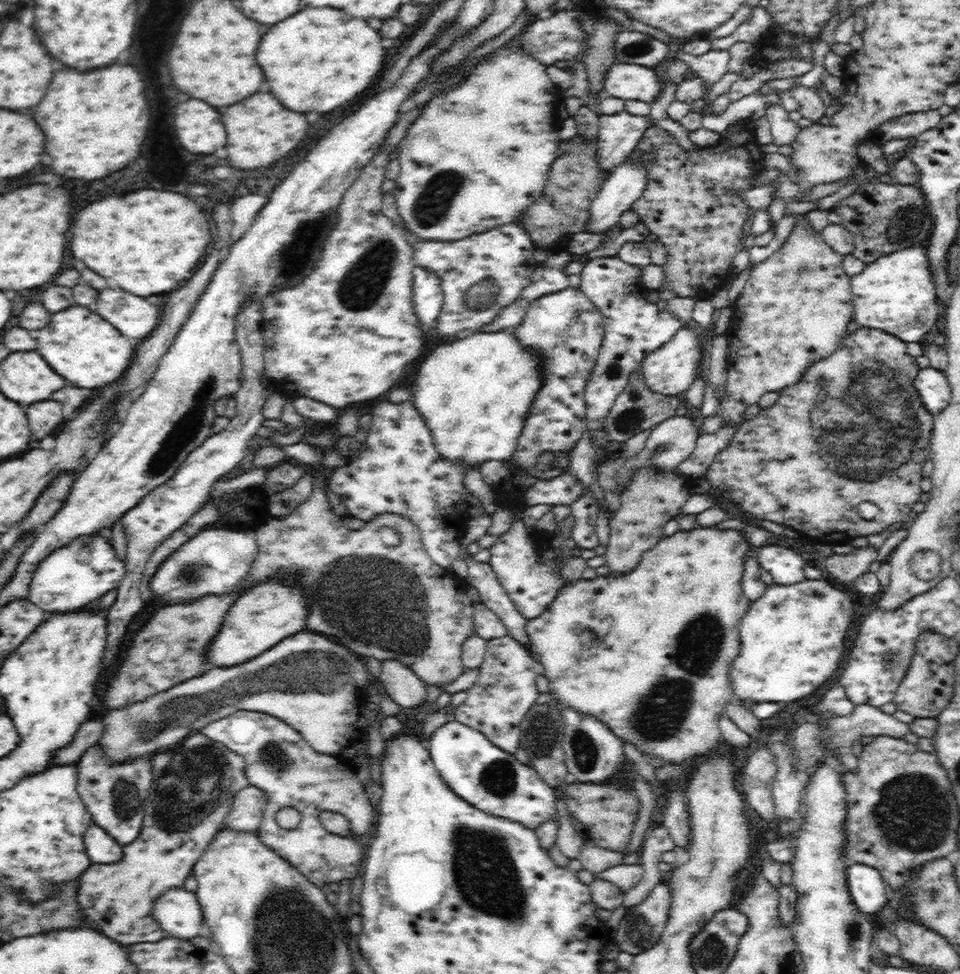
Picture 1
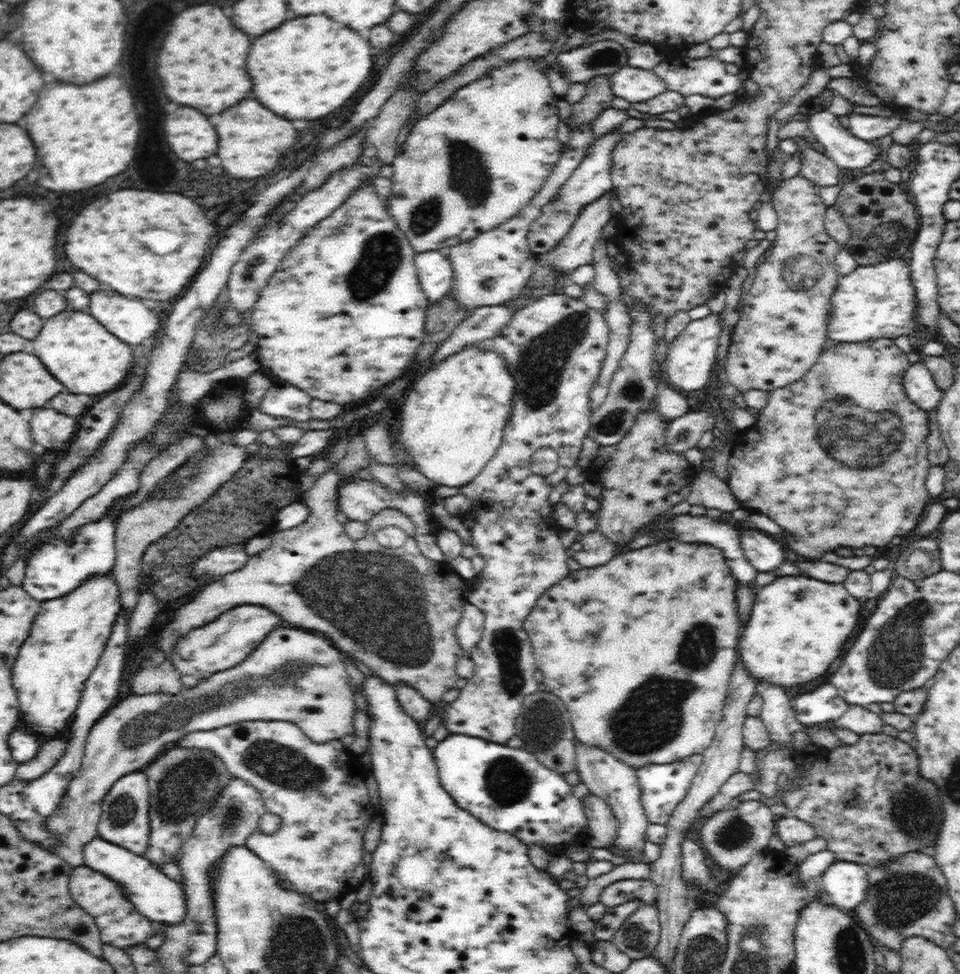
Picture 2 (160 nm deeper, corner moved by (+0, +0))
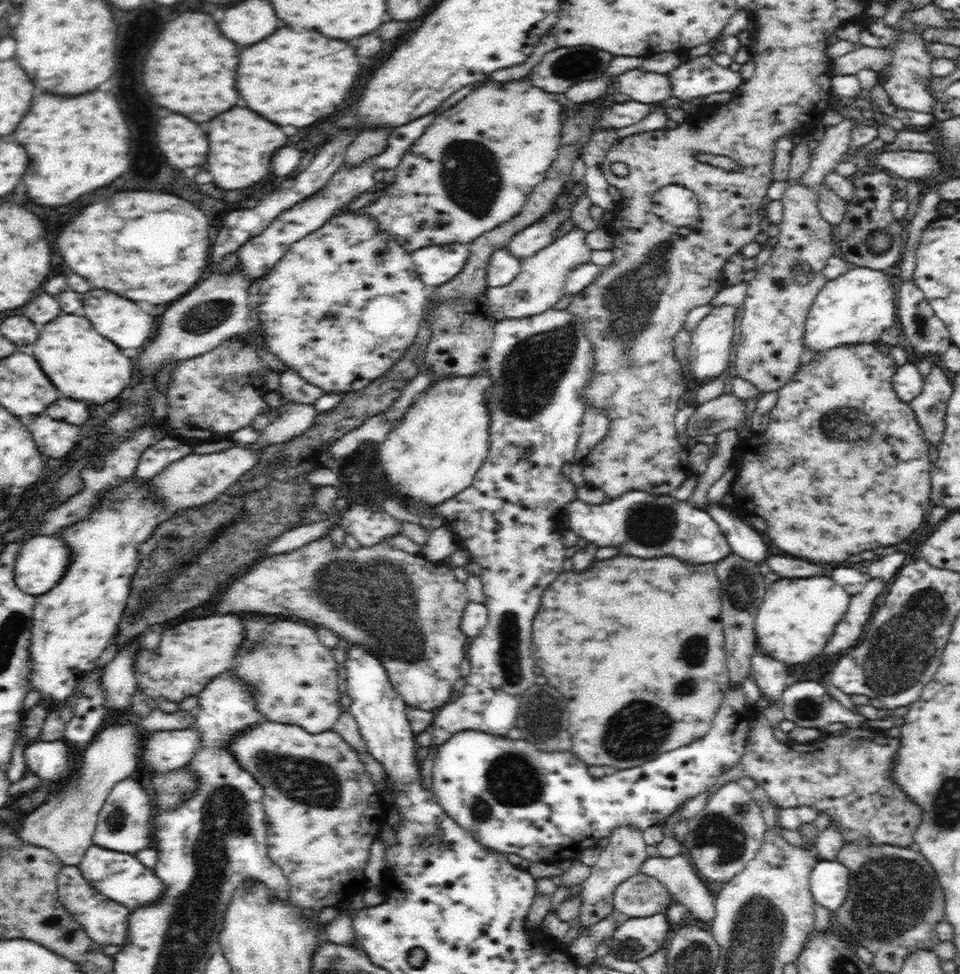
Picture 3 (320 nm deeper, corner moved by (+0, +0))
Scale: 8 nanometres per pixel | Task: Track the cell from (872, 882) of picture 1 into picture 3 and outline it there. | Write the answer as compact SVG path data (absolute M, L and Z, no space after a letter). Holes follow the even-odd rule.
M830 860L819 861L809 877L815 902L835 911L848 894L850 871L844 865Z

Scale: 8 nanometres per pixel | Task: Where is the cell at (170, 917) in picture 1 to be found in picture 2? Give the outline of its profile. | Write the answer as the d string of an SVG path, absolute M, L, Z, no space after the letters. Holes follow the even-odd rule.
M96 837L84 847L84 865L119 884L135 910L153 923L179 923L186 914L181 883L165 876L143 856Z

